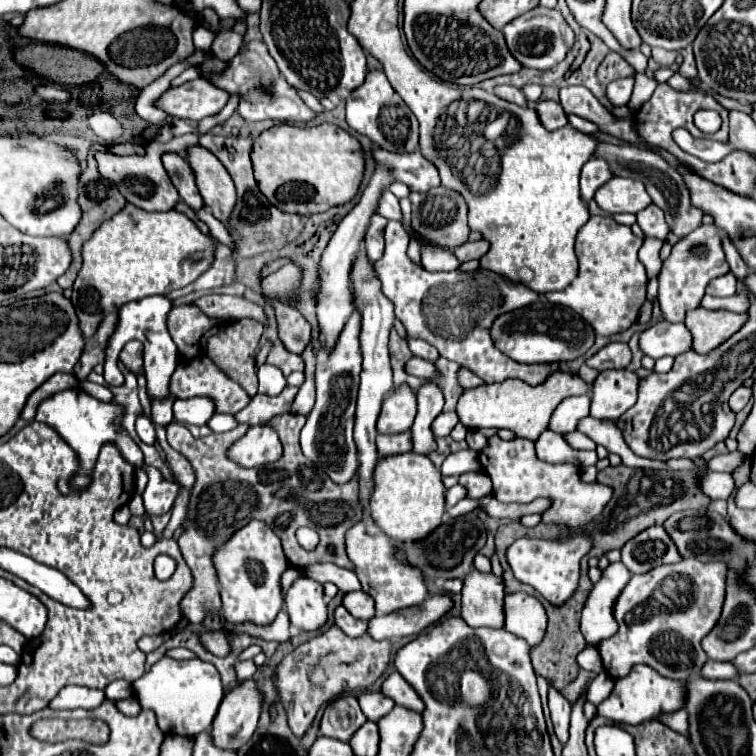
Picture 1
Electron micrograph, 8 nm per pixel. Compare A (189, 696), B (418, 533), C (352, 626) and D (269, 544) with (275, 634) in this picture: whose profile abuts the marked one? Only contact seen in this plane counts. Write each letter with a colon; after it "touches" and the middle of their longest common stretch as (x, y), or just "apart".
A: apart
B: apart
C: apart
D: touches (254, 622)

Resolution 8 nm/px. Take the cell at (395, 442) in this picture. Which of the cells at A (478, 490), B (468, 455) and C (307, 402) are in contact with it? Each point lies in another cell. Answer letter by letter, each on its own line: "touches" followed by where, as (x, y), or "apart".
A: apart
B: apart
C: apart

